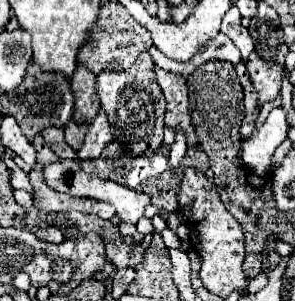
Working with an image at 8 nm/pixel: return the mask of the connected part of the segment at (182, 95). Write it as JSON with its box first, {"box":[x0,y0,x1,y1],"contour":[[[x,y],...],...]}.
{"box":[155,66,197,148],"contour":[[[155,66],[155,74],[157,74],[157,84],[161,86],[165,100],[167,100],[165,126],[171,130],[183,130],[183,134],[187,138],[187,146],[195,148],[197,134],[195,134],[193,122],[191,122],[191,108],[189,108],[185,78],[171,74],[171,72],[165,72],[157,66]]]}

